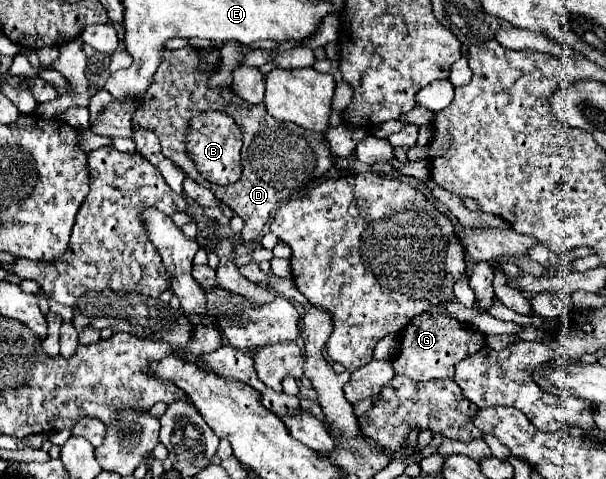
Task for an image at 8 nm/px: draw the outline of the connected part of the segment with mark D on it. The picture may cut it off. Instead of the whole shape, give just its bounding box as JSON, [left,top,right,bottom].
[132,46,336,242]

